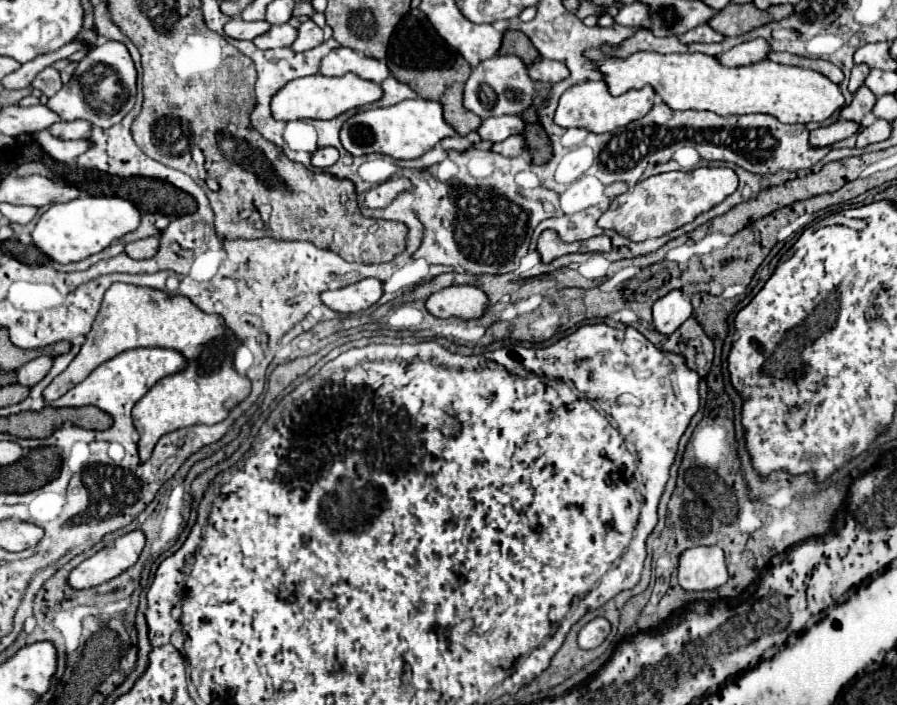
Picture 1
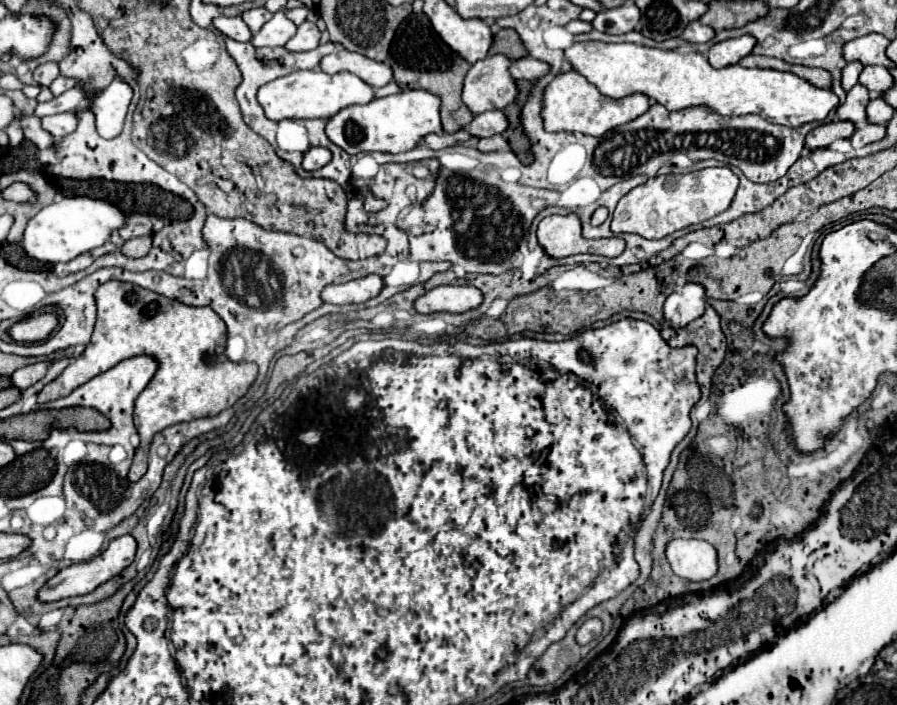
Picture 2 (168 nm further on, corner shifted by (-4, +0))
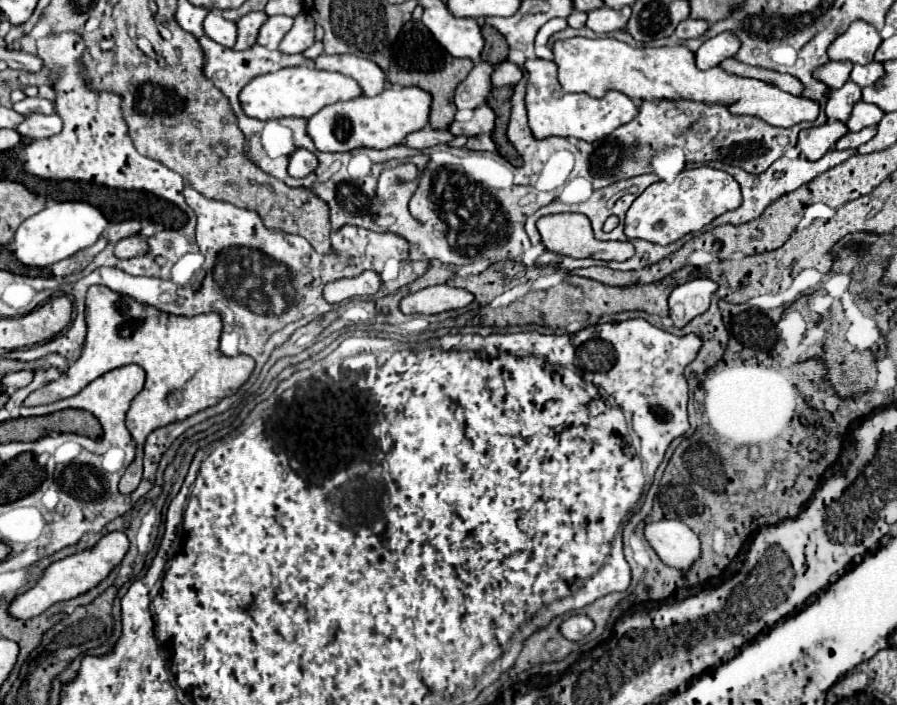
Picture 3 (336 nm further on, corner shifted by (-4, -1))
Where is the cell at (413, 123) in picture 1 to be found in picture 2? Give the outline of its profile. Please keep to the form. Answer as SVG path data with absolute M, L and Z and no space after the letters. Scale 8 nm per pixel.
M423 89L401 91L397 95L387 97L373 97L365 105L349 105L339 113L335 113L325 125L325 135L349 155L361 151L383 151L383 153L409 151L415 145L419 145L421 139L429 133L437 135L443 133L439 119L439 99L437 95Z

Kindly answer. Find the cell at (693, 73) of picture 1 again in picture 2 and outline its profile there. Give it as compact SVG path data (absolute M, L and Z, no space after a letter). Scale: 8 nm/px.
M585 41L567 47L565 57L577 73L581 73L601 91L601 95L619 99L631 93L643 93L669 111L705 105L719 115L757 113L777 125L801 127L811 121L823 121L829 111L839 105L839 99L833 95L833 91L817 89L793 73L781 73L773 69L745 69L739 65L713 69L705 55L695 51L679 53L635 43Z

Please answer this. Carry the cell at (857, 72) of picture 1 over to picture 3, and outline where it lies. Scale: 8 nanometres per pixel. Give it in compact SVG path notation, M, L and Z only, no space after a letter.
M827 62L815 70L815 78L825 82L829 88L841 88L841 84L849 80L851 70L853 70L853 64L849 62Z

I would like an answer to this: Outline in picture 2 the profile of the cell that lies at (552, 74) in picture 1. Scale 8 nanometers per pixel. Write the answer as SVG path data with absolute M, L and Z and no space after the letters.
M521 57L517 61L511 61L511 67L509 67L509 75L513 79L527 79L527 81L533 81L541 75L545 75L549 71L549 67L545 67L545 63L533 59L533 57Z

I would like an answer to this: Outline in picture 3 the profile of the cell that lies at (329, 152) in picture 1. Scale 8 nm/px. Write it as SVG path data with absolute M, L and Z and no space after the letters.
M297 148L291 156L289 156L289 174L293 178L303 178L309 176L311 172L317 170L317 156L305 148Z

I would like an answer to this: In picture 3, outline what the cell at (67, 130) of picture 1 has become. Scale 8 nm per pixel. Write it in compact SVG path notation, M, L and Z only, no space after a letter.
M31 114L25 118L25 122L17 128L17 132L21 136L27 136L27 138L49 138L49 136L55 136L57 132L61 132L61 116L57 114Z

